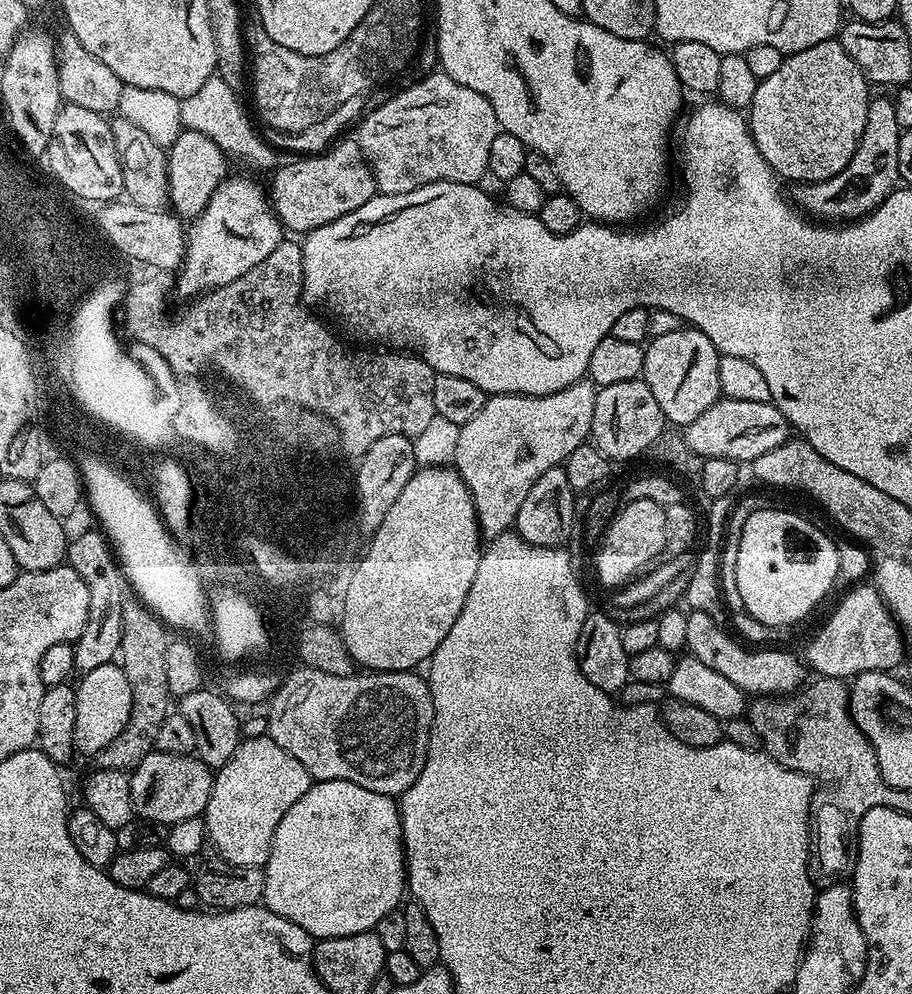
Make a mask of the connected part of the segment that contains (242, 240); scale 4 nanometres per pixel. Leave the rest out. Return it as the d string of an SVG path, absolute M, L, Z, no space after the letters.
M234 176L225 178L217 186L210 202L200 211L200 215L195 217L196 229L193 232L191 229L187 233L184 263L178 272L180 277L176 280L176 292L180 296L196 298L213 288L221 288L234 282L234 278L242 278L242 274L246 274L246 270L258 266L258 262L262 262L262 258L266 258L266 254L270 254L270 250L274 250L280 245L282 225L276 216L276 210L272 206L265 185L263 188L262 185L255 184L254 181L247 180L244 176Z

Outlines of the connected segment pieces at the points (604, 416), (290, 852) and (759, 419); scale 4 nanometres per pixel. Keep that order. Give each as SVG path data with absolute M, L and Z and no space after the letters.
M642 378L630 382L614 382L614 386L606 386L597 391L590 440L609 462L632 460L642 455L665 435L664 428L666 421L662 410L654 394L650 394L650 386L646 386Z
M345 780L315 781L312 787L306 790L306 794L302 794L302 798L298 798L298 802L294 802L294 806L290 806L290 810L286 810L282 822L278 822L278 830L272 839L270 858L268 863L264 865L263 872L265 878L263 907L267 908L271 915L281 916L294 922L294 926L298 926L300 931L307 936L316 940L325 940L326 938L342 938L350 934L373 931L376 924L382 922L382 918L386 918L386 914L395 912L401 907L402 901L405 899L403 896L406 896L404 831L400 825L400 810L397 801L391 796L383 796L374 790L366 790L354 782L346 782Z
M721 398L710 406L682 432L686 446L704 460L726 458L737 462L751 462L762 454L770 454L790 439L788 419L771 402L746 402Z

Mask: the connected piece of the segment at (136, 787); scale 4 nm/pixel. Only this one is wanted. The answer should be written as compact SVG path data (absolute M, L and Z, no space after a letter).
M153 750L130 772L132 811L148 824L165 826L186 822L186 818L203 817L204 807L210 802L213 775L213 769L195 754L183 756Z

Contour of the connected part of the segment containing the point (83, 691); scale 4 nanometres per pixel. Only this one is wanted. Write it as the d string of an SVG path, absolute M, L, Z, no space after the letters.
M116 662L98 666L98 670L85 672L79 679L80 684L75 685L78 718L74 718L74 742L77 753L85 752L88 758L93 758L122 734L130 718L130 682L127 681L124 669Z

